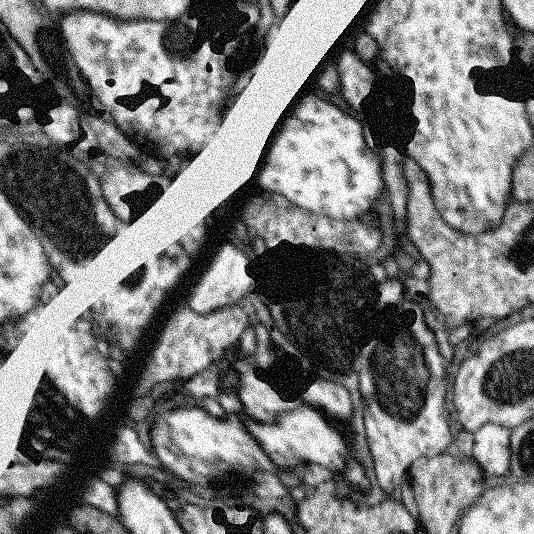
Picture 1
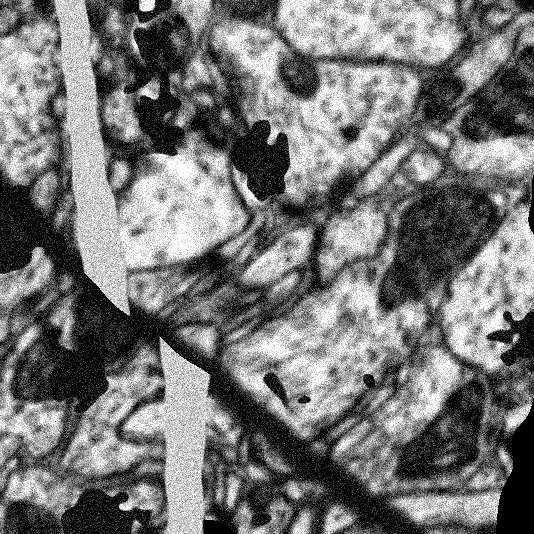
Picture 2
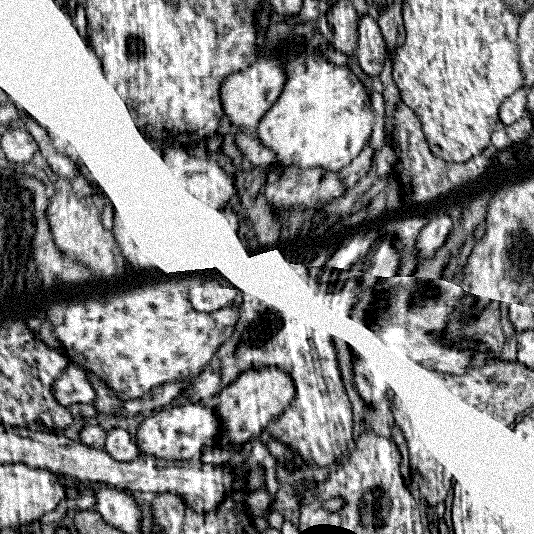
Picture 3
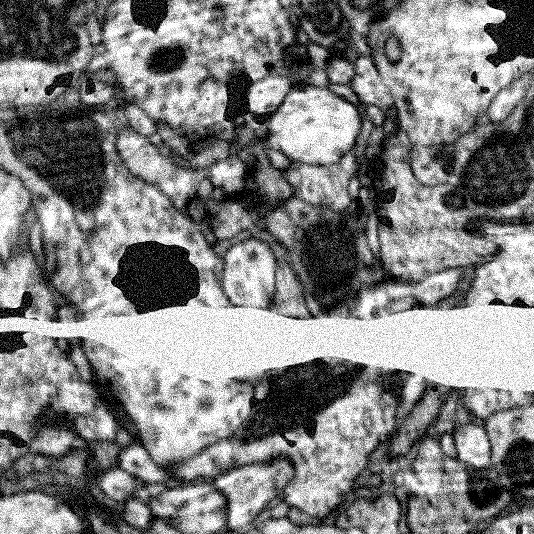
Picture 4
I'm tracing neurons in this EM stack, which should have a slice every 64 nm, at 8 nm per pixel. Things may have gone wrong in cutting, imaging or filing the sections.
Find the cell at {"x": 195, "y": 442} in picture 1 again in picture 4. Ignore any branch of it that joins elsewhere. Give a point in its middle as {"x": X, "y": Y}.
{"x": 195, "y": 510}

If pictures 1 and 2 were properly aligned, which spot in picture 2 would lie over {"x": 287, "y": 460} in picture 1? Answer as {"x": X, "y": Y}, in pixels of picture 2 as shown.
{"x": 220, "y": 431}

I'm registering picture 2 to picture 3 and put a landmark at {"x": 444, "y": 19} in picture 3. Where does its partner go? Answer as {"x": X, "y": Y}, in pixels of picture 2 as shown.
{"x": 0, "y": 81}

